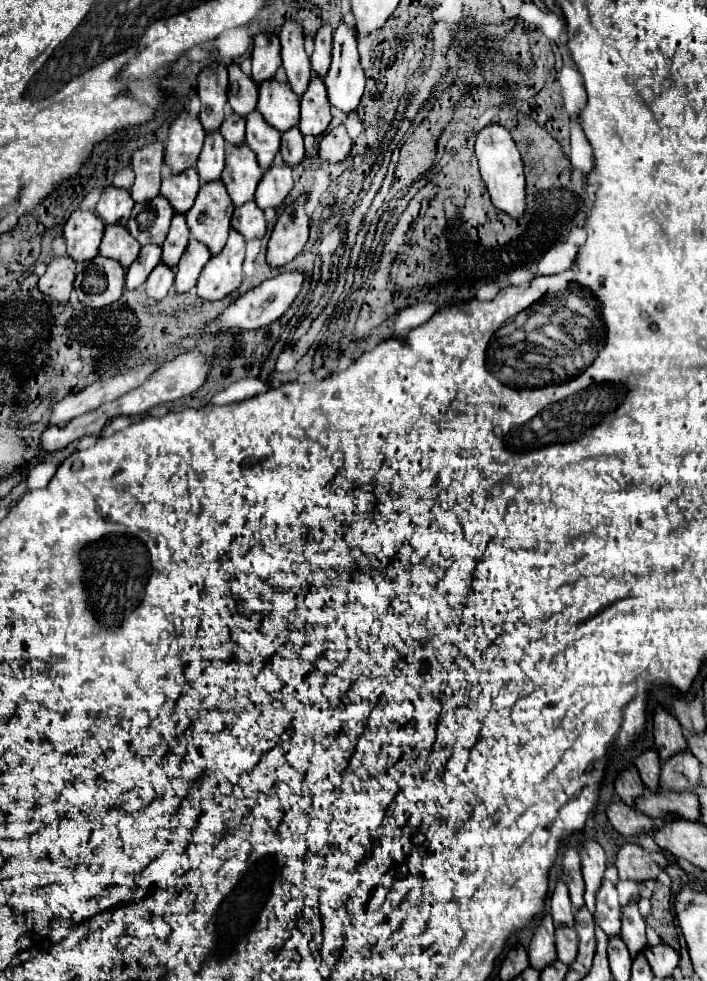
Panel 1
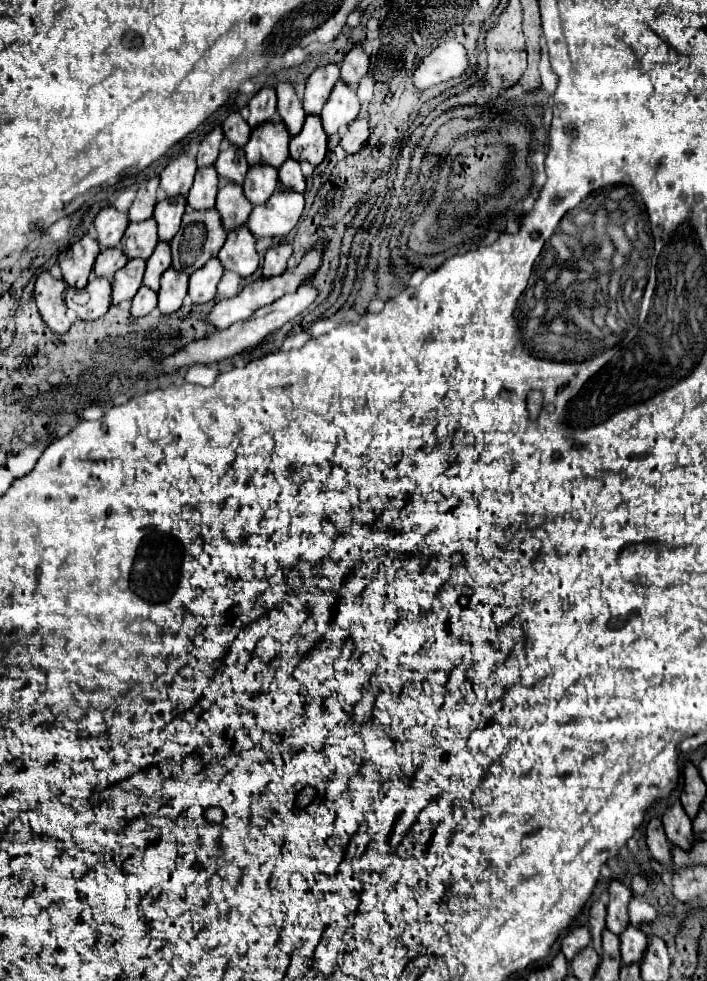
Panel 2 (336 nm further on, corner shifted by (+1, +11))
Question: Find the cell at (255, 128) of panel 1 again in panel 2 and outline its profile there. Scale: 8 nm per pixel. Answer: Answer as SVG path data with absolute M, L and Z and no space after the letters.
M267 166L249 168L245 184L243 184L243 192L253 206L265 204L271 198L271 194L275 192L275 188L277 188L277 170L275 168L267 168Z

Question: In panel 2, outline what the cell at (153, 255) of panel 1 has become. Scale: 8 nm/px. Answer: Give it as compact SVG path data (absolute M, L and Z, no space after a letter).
M129 260L113 278L113 292L111 292L111 300L113 304L119 304L123 300L131 300L137 290L141 288L141 280L143 280L143 272L145 272L145 260Z

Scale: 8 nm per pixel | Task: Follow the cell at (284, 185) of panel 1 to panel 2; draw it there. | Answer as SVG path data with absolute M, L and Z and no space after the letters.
M275 192L267 204L253 208L247 228L255 238L283 238L299 222L303 212L303 194Z

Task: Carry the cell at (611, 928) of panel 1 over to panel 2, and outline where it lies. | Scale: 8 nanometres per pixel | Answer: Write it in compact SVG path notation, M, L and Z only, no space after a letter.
M629 926L627 932L623 932L621 936L621 956L623 956L623 964L635 964L641 962L647 950L647 936L643 932L639 932L637 928Z

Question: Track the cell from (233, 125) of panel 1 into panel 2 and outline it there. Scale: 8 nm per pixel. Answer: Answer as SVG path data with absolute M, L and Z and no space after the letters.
M227 148L225 152L219 154L219 160L215 162L215 170L219 174L219 178L231 182L231 184L243 184L245 180L245 174L249 170L247 162L245 162L245 156L239 148Z

